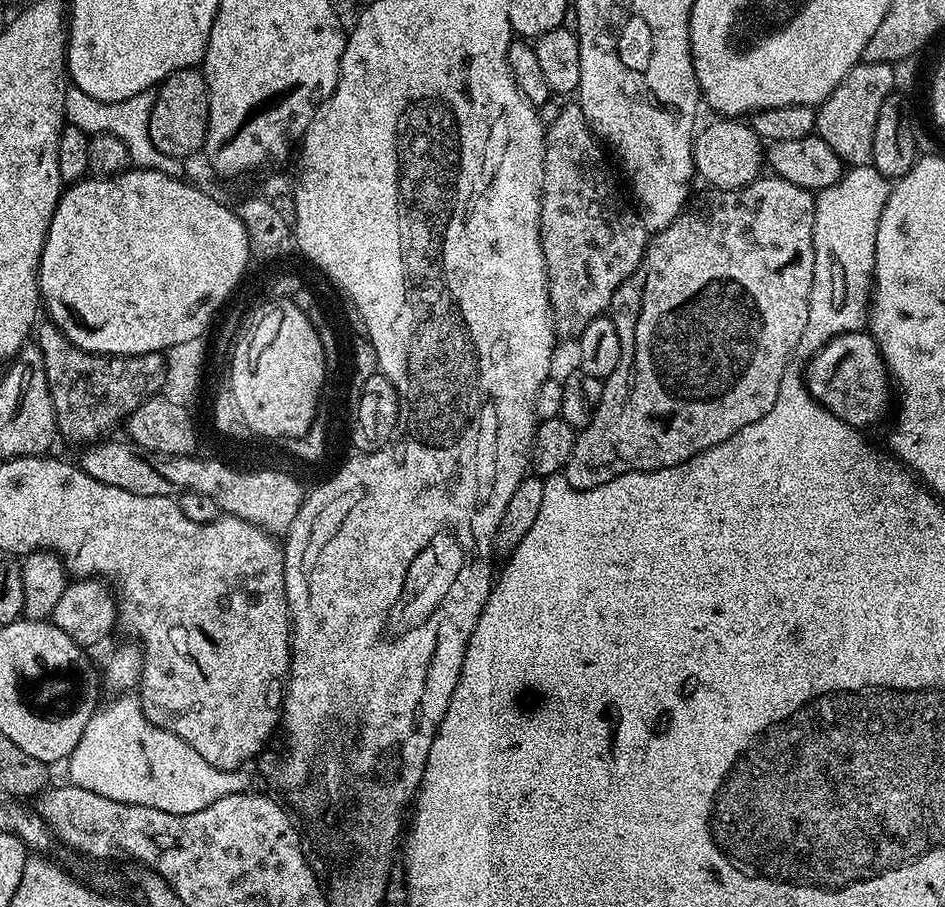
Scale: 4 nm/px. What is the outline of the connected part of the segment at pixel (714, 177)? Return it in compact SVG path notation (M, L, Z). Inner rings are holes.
M716 118L713 124L708 124L695 133L692 142L692 167L695 175L700 176L713 189L721 188L741 188L747 184L753 184L761 175L760 163L765 163L766 156L760 153L762 141L758 133L752 129L751 123L745 122L740 118Z

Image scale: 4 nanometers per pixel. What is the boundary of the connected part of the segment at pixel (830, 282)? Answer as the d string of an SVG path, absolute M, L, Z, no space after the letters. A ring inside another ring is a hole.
M871 163L858 164L849 167L845 171L844 176L834 182L834 186L826 186L815 193L816 209L814 210L814 234L812 241L814 242L814 282L810 290L810 318L806 330L800 339L798 349L799 355L804 355L804 358L811 357L812 353L826 343L827 340L833 340L836 336L841 336L843 332L859 332L865 327L868 319L868 310L870 307L870 297L874 291L874 266L876 265L876 235L878 234L878 218L882 218L882 210L888 201L890 191L890 181L887 176L883 176L877 168L872 167Z

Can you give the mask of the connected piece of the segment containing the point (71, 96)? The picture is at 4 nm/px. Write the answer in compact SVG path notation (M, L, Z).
M72 86L64 93L64 118L71 127L80 128L89 134L109 132L114 134L114 138L122 138L129 161L135 167L152 168L167 176L179 177L181 161L175 156L162 154L150 138L150 110L153 99L153 93L147 91L122 102L98 102L98 98L90 98L90 94L82 94L82 90Z

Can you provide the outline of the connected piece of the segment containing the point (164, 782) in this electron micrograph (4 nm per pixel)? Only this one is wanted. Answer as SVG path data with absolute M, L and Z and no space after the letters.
M120 694L113 704L101 707L86 722L86 730L82 730L82 738L78 738L78 746L68 755L67 779L71 783L82 786L82 790L94 790L94 794L102 794L102 798L110 798L114 802L126 802L138 806L150 806L154 810L166 810L166 814L194 814L194 810L206 810L210 802L218 802L226 794L234 790L233 773L223 772L221 768L210 766L194 746L182 742L174 734L159 728L146 718L140 709L140 698L136 694Z

